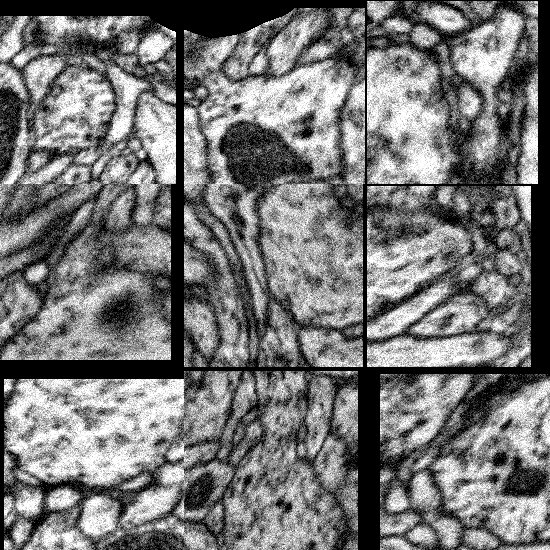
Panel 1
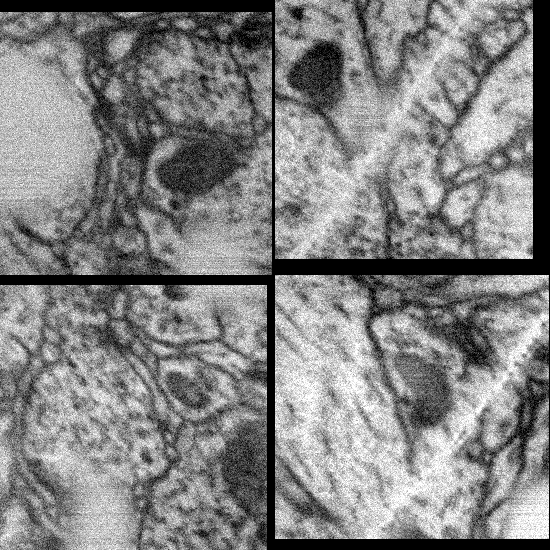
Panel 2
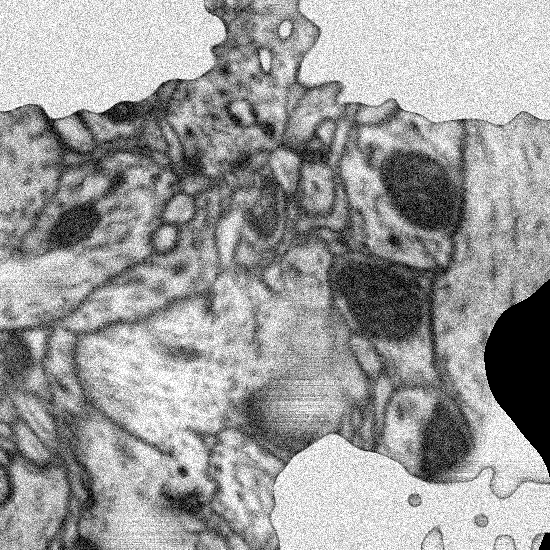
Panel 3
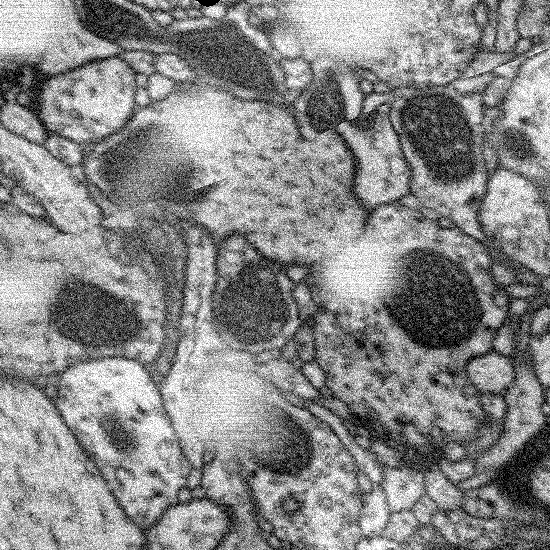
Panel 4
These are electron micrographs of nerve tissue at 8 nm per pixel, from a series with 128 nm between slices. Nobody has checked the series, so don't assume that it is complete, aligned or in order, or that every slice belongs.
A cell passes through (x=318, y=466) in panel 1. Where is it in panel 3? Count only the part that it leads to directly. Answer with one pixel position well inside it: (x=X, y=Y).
(x=284, y=163)

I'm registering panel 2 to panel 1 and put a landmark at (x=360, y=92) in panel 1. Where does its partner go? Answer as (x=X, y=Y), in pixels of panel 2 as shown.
(x=222, y=63)

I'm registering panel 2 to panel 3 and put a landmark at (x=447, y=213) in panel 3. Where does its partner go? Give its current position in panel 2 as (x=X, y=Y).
(x=406, y=373)

